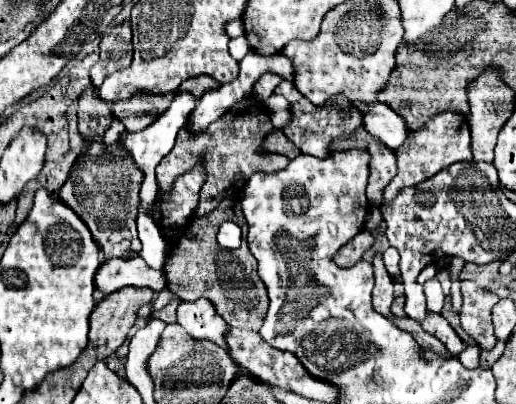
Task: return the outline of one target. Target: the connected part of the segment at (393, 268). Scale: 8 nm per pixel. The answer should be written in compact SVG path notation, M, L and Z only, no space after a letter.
M390 246L386 252L383 253L383 263L392 278L392 282L400 282L402 284L402 276L400 276L399 269L399 259L400 255L394 247Z

